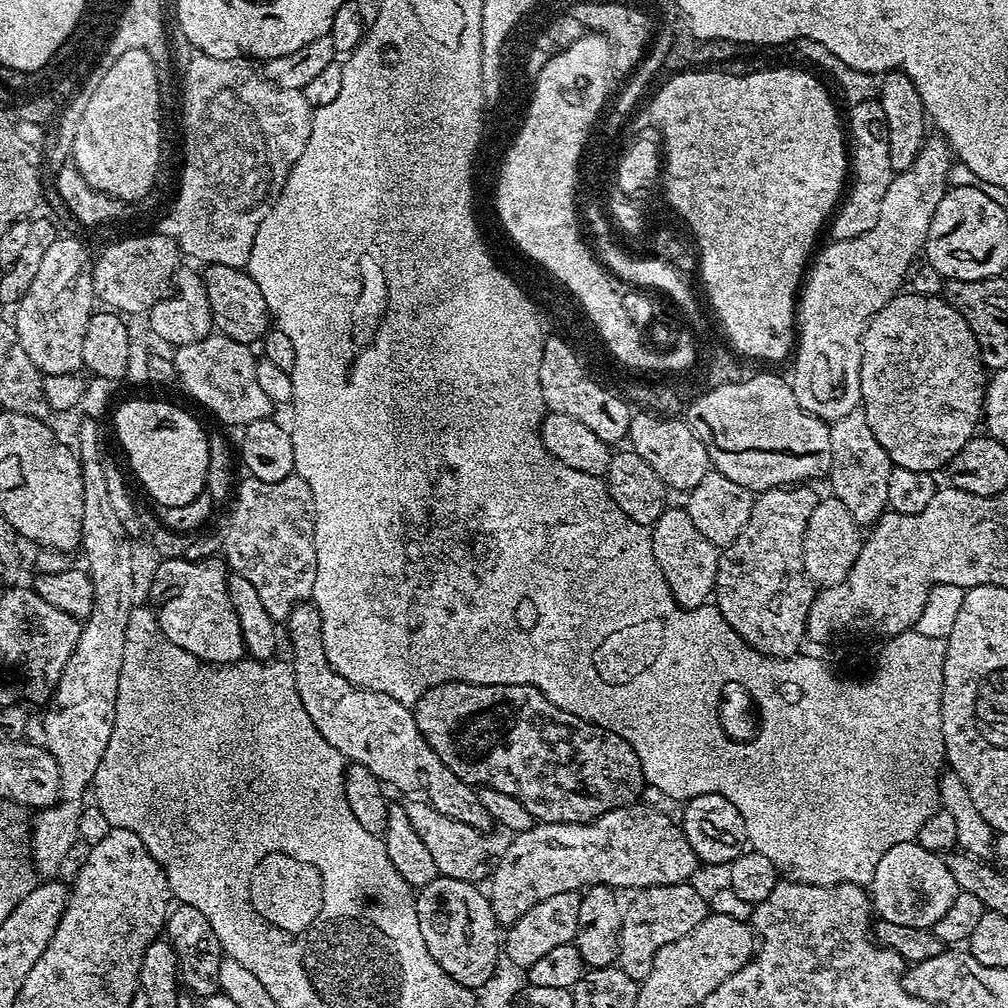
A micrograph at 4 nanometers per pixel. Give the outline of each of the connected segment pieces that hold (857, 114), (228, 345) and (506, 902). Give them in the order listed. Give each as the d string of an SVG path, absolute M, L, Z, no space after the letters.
M879 99L858 102L847 110L849 112L848 120L846 116L846 151L850 161L850 183L838 211L830 220L832 240L858 238L866 234L866 230L874 227L874 222L878 222L878 214L882 211L882 198L886 198L886 190L894 175L890 166L886 114L882 114Z
M210 334L198 342L179 345L171 353L171 358L176 367L179 387L184 387L206 411L213 412L222 423L243 426L255 420L267 420L274 412L274 406L270 402L270 398L266 398L266 394L262 394L262 389L258 387L257 357L252 356L252 352L253 349L249 345L234 342L234 338Z
M637 802L627 804L625 808L610 810L586 824L536 822L532 829L515 833L490 876L492 892L487 893L487 898L492 903L497 925L511 926L518 918L522 918L522 914L526 914L530 906L546 898L554 898L554 894L580 892L596 884L615 890L639 890L691 881L691 876L695 874L696 866L698 867L697 856L681 825L675 819L672 821L666 813L667 811L650 809Z

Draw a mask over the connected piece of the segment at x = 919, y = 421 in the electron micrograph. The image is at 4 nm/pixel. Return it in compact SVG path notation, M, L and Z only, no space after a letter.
M898 294L873 320L868 322L868 328L864 331L864 341L862 342L860 403L866 414L866 422L870 422L870 430L874 430L874 438L878 438L882 450L886 450L886 454L892 459L895 467L935 473L936 468L943 469L947 466L954 458L954 454L958 454L958 450L962 450L962 446L966 446L969 438L977 435L976 423L979 425L982 420L985 391L986 369L980 363L980 351L974 342L974 334L970 334L970 326L966 326L964 319L940 296Z

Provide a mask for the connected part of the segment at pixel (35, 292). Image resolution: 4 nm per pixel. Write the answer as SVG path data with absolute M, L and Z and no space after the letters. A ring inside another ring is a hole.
M61 235L50 242L50 246L46 246L46 254L42 254L42 263L34 273L34 283L14 308L18 342L22 342L26 358L30 358L30 362L44 376L79 373L84 368L82 342L94 311L94 293L93 261L90 256L88 260L88 248L82 241Z

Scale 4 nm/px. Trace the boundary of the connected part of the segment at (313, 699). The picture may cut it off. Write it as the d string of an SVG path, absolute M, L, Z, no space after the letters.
M305 602L297 606L288 615L286 627L288 627L288 640L292 643L290 663L294 682L298 686L298 698L302 698L306 714L310 714L310 722L318 726L318 734L322 734L322 738L326 738L326 742L330 742L330 746L334 746L334 750L338 750L338 754L342 754L345 761L366 766L366 770L370 770L370 774L374 774L374 778L378 778L381 785L393 784L400 792L412 792L408 794L423 798L434 810L438 810L438 814L446 814L446 818L454 818L454 822L466 822L466 826L474 826L481 830L487 829L486 826L493 823L490 814L478 802L476 788L462 782L462 778L458 778L454 770L445 766L442 758L438 758L438 754L430 750L426 738L422 738L418 730L416 717L409 705L390 698L390 694L378 694L374 690L354 686L346 682L342 674L333 670L326 658L320 615L315 604Z

